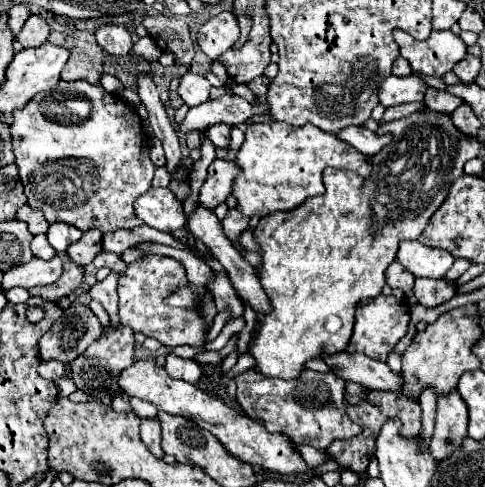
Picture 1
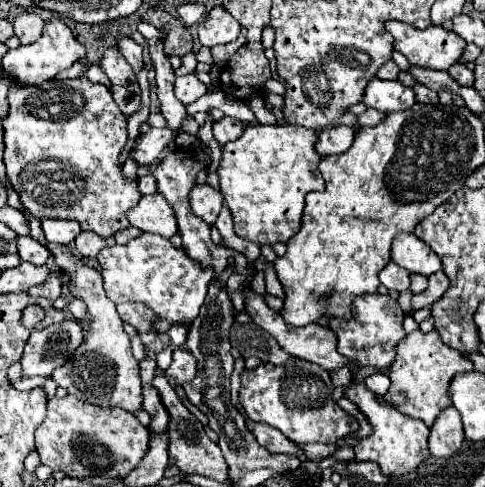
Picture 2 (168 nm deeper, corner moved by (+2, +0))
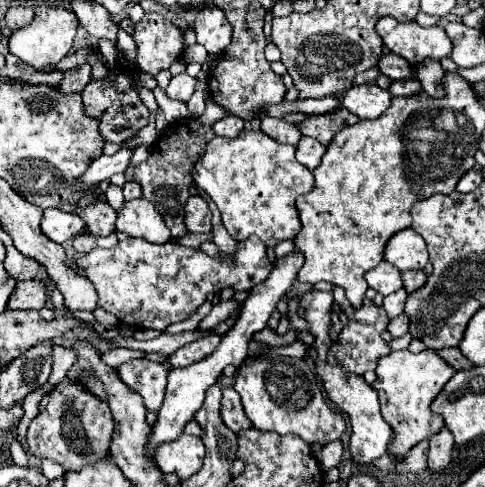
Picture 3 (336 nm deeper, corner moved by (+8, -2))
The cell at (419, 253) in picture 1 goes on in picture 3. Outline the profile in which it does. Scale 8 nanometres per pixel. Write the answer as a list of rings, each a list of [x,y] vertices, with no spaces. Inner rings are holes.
[[[412,228],[400,230],[388,240],[384,260],[388,260],[400,272],[422,270],[428,264],[426,242]]]

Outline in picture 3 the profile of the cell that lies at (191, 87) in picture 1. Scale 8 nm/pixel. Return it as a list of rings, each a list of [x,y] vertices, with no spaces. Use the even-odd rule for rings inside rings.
[[[186,72],[180,76],[174,76],[166,88],[166,96],[172,100],[182,100],[188,102],[190,96],[194,94],[194,86],[196,86],[196,78],[188,76]]]

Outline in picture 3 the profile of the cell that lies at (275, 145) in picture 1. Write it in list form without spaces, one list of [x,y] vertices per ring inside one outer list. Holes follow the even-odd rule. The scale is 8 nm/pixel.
[[[242,130],[238,138],[220,138],[208,142],[204,156],[196,162],[192,178],[204,190],[222,214],[224,228],[234,240],[258,236],[268,248],[290,240],[300,232],[296,198],[314,188],[314,176],[294,158],[296,146],[280,144],[262,130]]]

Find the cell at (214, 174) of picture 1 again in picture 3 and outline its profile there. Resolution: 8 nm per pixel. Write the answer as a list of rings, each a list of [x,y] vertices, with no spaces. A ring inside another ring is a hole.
[[[190,196],[186,202],[186,216],[184,224],[188,232],[210,232],[212,228],[212,212],[208,202],[202,196]]]

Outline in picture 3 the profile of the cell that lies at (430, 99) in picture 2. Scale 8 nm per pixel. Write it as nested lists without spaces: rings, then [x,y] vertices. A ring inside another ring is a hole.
[[[394,80],[388,92],[392,96],[414,96],[416,92],[422,92],[422,86],[418,80]]]

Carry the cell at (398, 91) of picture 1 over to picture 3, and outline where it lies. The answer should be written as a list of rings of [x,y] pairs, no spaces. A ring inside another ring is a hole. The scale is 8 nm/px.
[[[376,84],[352,86],[342,98],[344,108],[348,108],[358,118],[368,118],[368,120],[380,116],[390,102],[392,102],[392,94],[388,94],[384,88]]]

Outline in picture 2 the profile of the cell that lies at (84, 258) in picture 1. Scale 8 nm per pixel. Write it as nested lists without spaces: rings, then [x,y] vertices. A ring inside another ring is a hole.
[[[82,232],[78,234],[78,238],[74,240],[74,248],[78,250],[78,254],[82,254],[84,258],[94,258],[102,248],[106,246],[114,246],[114,238],[98,238],[96,234],[90,232]]]

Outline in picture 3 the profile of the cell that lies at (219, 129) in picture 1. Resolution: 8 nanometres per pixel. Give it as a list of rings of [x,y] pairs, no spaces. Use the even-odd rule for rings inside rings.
[[[224,116],[222,120],[218,120],[214,124],[214,132],[216,136],[224,136],[224,138],[236,138],[240,134],[244,126],[244,120],[238,116]]]

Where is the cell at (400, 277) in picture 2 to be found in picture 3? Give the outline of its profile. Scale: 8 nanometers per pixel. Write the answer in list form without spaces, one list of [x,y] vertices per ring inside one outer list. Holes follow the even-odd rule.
[[[382,260],[376,268],[366,272],[366,282],[370,288],[374,288],[376,292],[380,292],[382,296],[390,296],[396,290],[402,288],[402,280],[400,280],[400,270],[394,268],[390,262]]]

